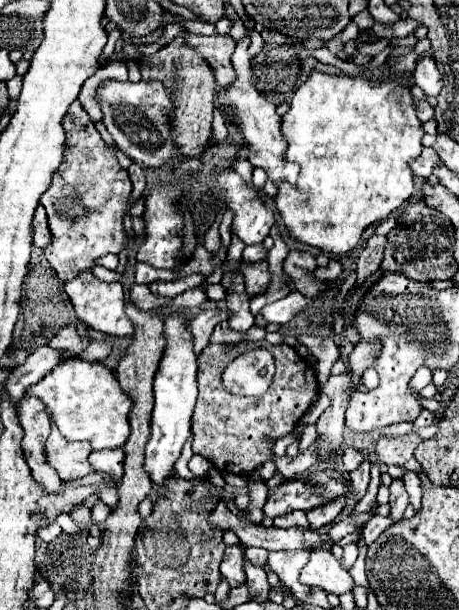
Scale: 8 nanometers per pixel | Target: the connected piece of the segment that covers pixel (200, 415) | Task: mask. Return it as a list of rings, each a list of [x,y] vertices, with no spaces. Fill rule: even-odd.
[[[244,341],[238,345],[210,343],[198,357],[198,399],[192,415],[192,451],[208,459],[222,475],[250,475],[264,461],[272,459],[270,443],[290,433],[318,395],[316,367],[302,359],[294,347],[270,345],[268,341]],[[252,347],[266,347],[276,359],[276,375],[268,391],[260,397],[232,395],[222,385],[226,363]]]

